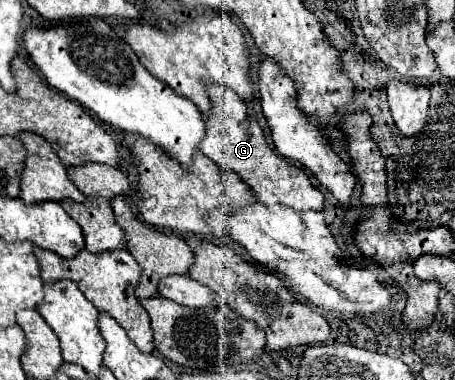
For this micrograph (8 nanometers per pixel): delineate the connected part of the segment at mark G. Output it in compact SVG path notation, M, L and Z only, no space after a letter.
M211 84L209 96L213 100L213 112L205 118L207 136L201 142L201 152L219 164L223 170L231 170L239 174L243 182L247 182L261 202L267 206L273 204L287 204L293 210L325 210L325 198L319 188L315 188L309 176L287 158L279 156L275 150L267 146L267 140L261 132L261 126L249 114L249 106L227 86Z

